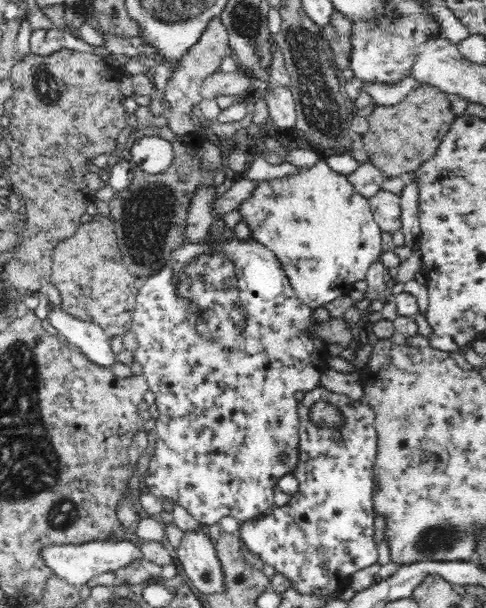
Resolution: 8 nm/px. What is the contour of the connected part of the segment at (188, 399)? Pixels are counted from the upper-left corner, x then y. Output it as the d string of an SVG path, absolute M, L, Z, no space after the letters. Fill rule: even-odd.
M234 236L226 241L205 239L196 243L185 241L170 253L170 260L164 263L160 272L152 273L143 279L143 285L138 289L130 325L138 345L133 355L135 361L142 366L142 375L148 382L148 390L154 394L155 404L160 412L154 427L156 431L156 441L152 448L154 455L150 459L148 475L142 482L145 490L156 497L166 498L173 504L182 505L204 527L220 521L222 517L234 517L240 523L253 520L275 504L274 487L281 477L293 474L300 463L300 419L297 414L299 395L316 388L319 385L320 375L328 369L327 343L313 334L312 327L316 324L312 319L313 311L314 309L302 303L294 293L274 252L253 237L238 239ZM283 454L286 458L284 463L281 461Z

